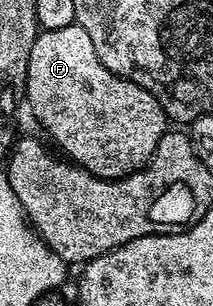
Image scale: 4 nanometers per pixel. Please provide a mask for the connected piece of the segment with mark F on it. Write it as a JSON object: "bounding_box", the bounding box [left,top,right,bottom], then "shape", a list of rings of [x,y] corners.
{"bounding_box":[24,25,166,179],"shape":[[[78,25],[59,26],[53,30],[41,29],[33,40],[26,57],[28,71],[24,74],[24,94],[28,97],[28,106],[32,114],[44,125],[44,130],[65,150],[63,153],[75,165],[109,179],[123,171],[131,158],[139,154],[147,155],[161,136],[166,133],[166,115],[150,92],[106,68],[86,36],[86,28]]]}

